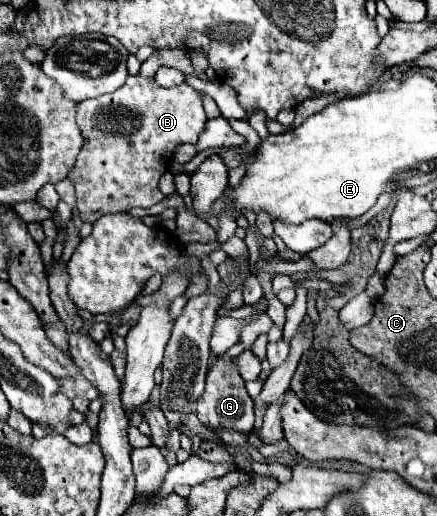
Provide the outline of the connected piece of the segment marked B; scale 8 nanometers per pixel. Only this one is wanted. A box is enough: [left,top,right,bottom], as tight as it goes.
[68,75,208,223]

